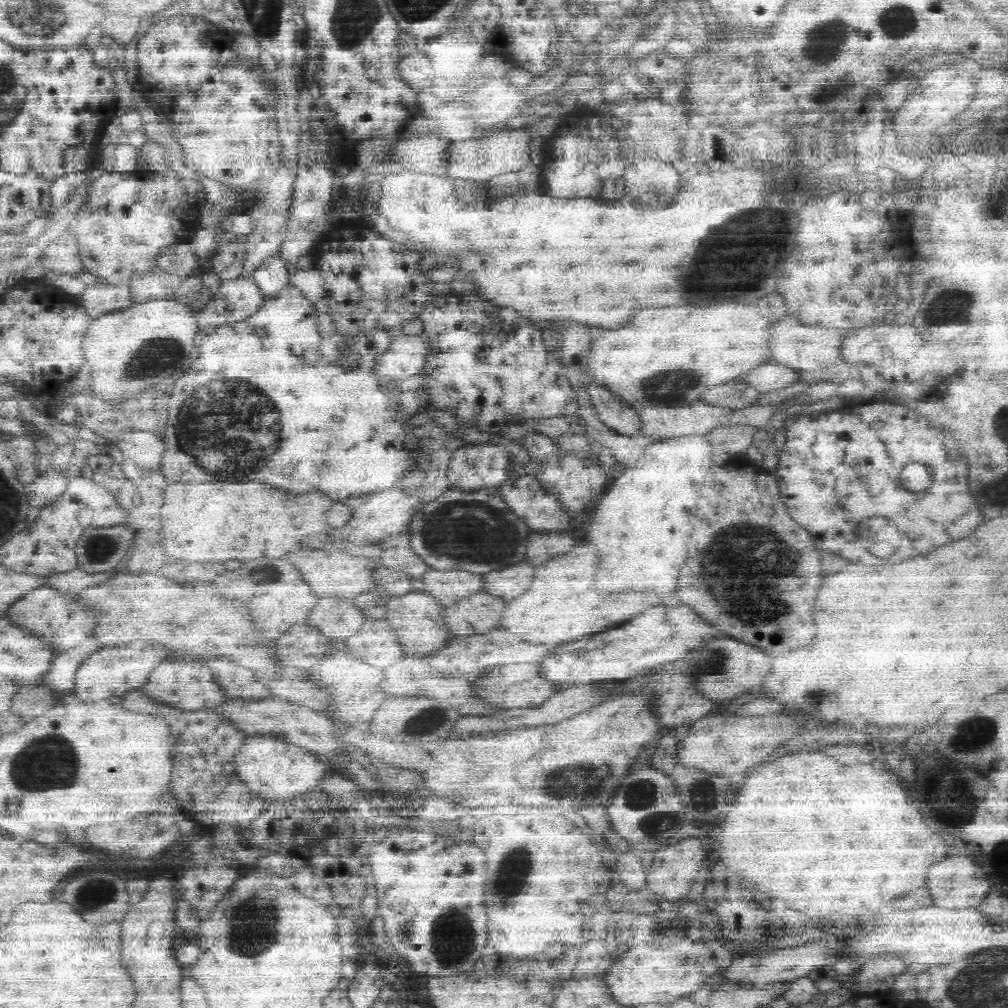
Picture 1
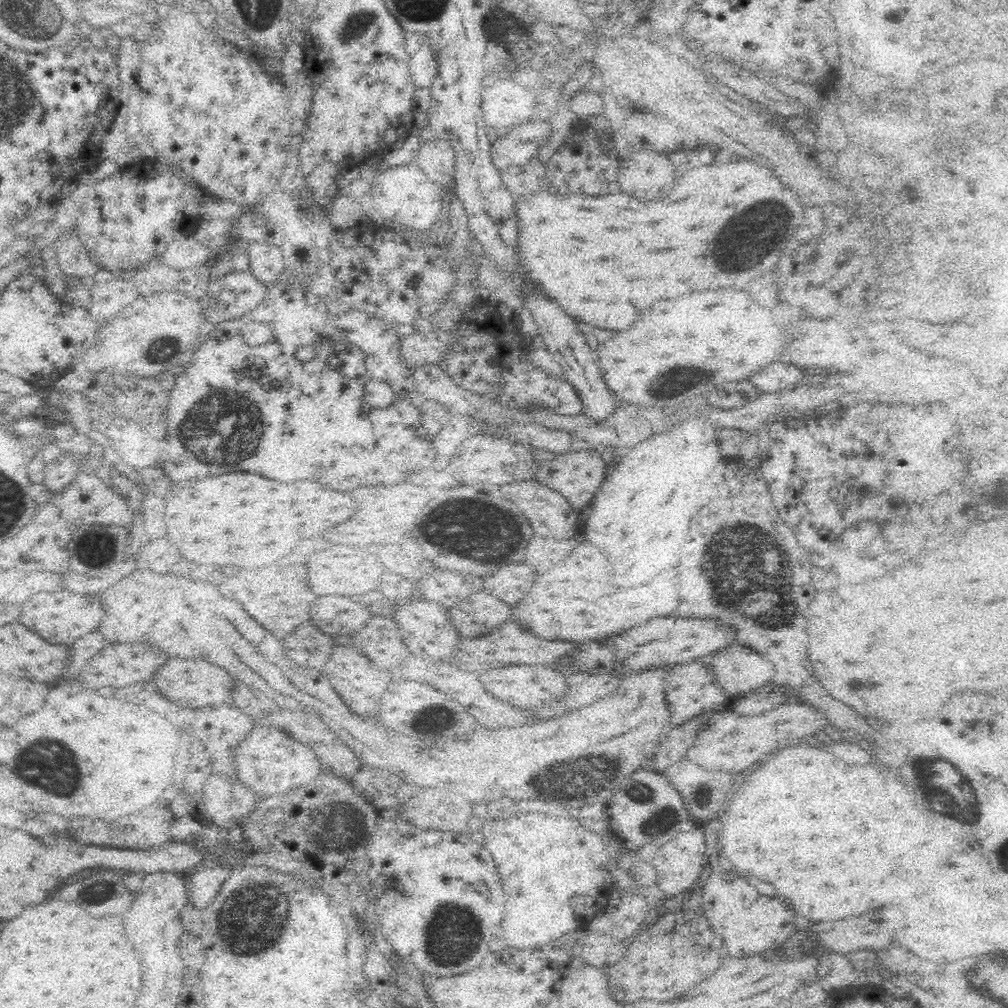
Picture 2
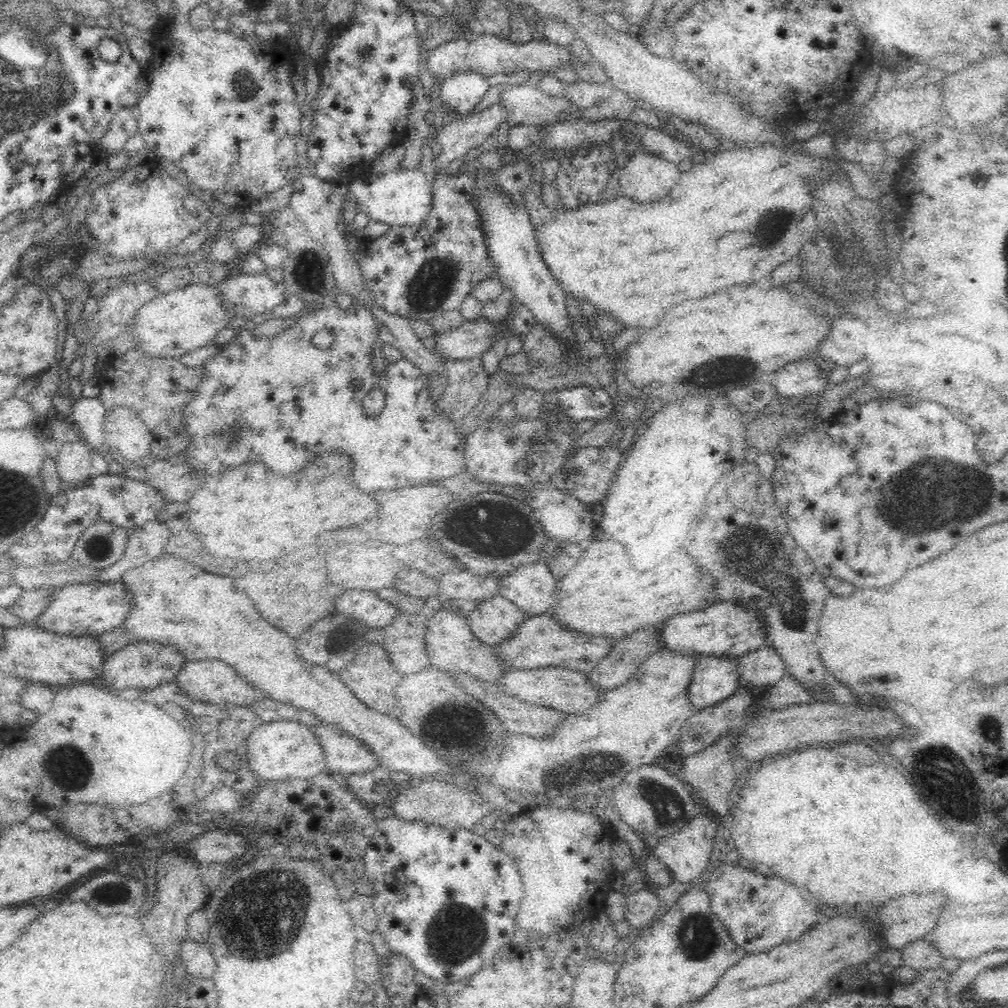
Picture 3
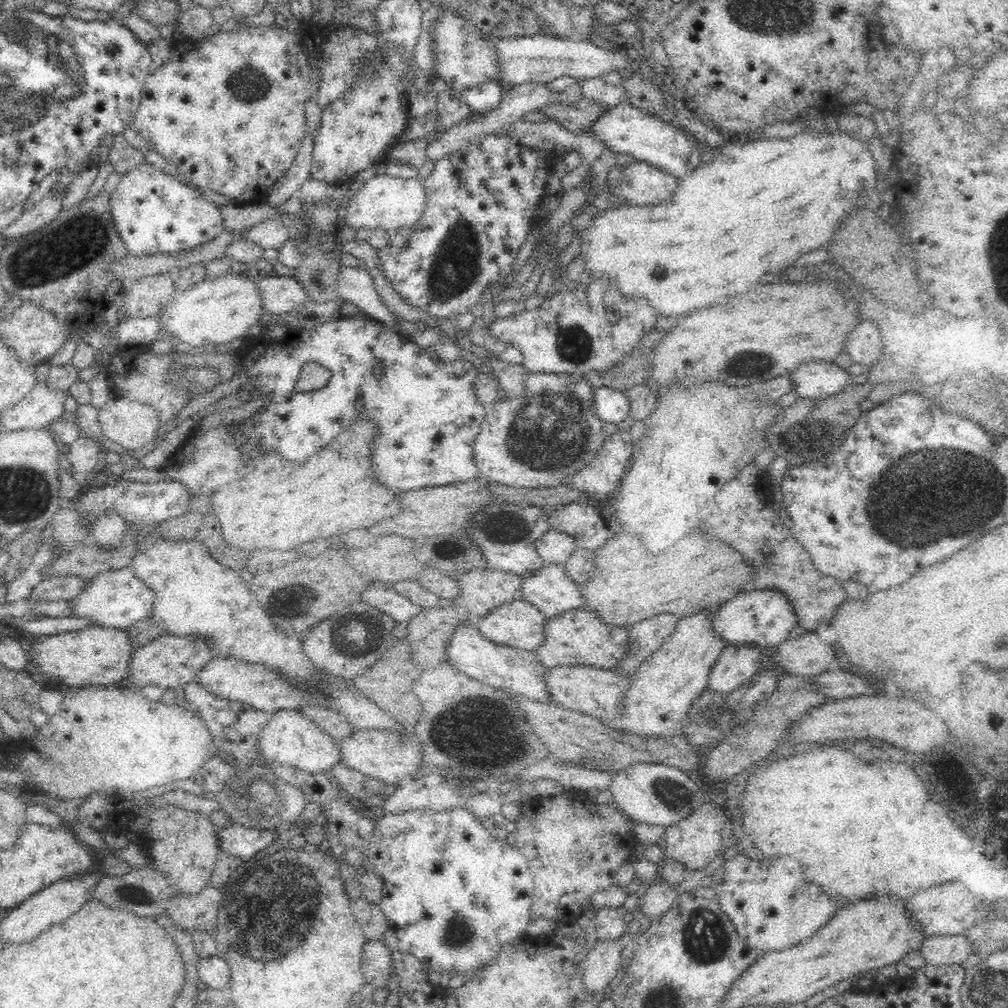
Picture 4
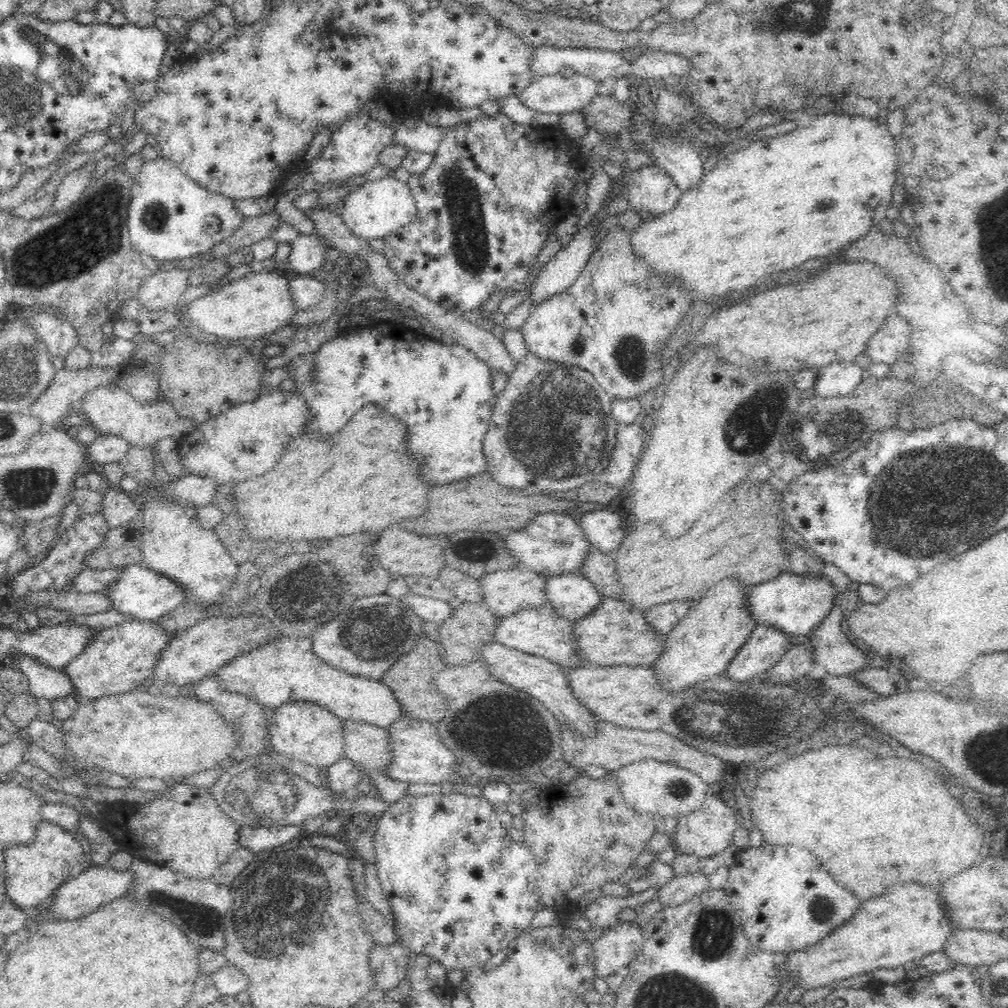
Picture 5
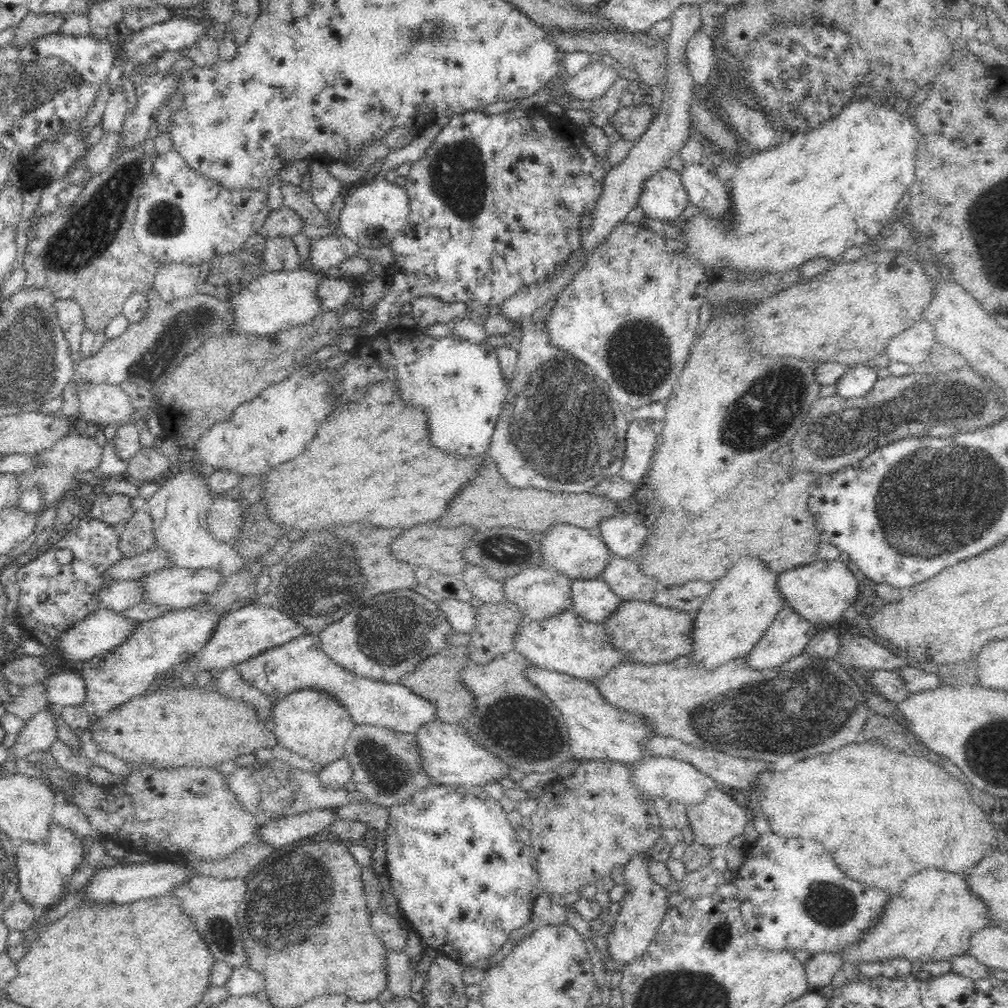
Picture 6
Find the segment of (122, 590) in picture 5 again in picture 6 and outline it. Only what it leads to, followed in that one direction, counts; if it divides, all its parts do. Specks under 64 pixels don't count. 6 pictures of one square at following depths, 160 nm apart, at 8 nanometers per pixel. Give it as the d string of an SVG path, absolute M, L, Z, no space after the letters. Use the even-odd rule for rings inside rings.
M170 566L161 568L141 576L139 582L143 586L145 602L151 602L154 606L164 606L169 611L185 610L203 601L208 595L213 595L218 585L223 585L224 576L215 568L180 568Z

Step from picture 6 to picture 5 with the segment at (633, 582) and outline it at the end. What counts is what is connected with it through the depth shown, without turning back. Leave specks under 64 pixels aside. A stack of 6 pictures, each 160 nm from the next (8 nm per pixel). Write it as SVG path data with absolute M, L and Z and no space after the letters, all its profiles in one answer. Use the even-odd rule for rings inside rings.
M591 549L587 554L577 574L586 577L604 597L619 598L623 586L617 582L615 560L602 551Z

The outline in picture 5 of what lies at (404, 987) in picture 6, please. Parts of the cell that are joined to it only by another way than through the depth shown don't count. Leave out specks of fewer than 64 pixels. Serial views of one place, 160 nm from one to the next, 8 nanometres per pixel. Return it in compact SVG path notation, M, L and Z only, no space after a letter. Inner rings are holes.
M375 944L370 952L370 966L376 987L388 991L398 986L405 978L405 966L414 956L414 951L404 945Z

